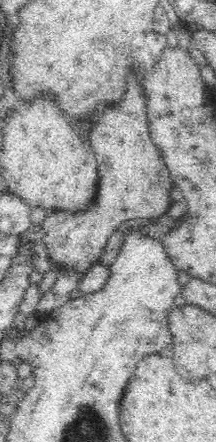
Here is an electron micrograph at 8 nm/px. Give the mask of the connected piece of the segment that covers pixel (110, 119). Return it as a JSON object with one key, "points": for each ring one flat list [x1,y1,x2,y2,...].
{"points":[[134,74,128,76,124,100,104,110,104,118,100,116,89,132,100,170,95,204,82,212,52,210,38,229,51,264,59,270,67,268,80,275,86,274,102,256,114,232,126,227,130,220,158,219,173,208,173,180,159,148,151,139,146,120,146,98,136,78]]}

